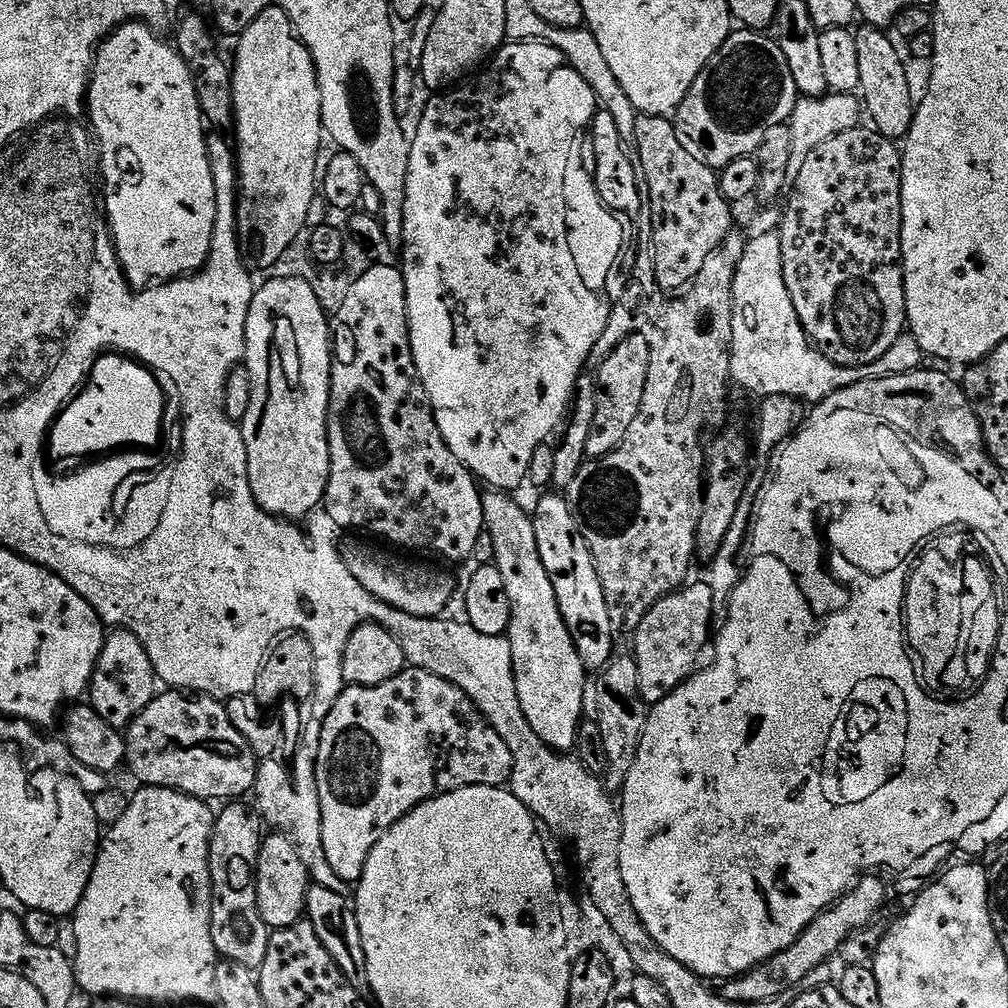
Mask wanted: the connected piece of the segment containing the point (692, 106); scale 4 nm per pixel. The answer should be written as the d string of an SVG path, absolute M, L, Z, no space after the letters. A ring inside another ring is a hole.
M736 30L726 38L718 54L706 62L702 74L694 78L694 86L690 86L686 98L674 113L674 123L682 146L686 146L698 162L719 170L738 158L759 153L766 130L770 130L770 126L788 124L797 101L794 74L790 74L786 54L782 54L775 39L760 30Z

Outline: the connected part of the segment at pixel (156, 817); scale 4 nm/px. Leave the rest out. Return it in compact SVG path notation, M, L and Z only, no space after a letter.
M140 786L137 789L136 793L131 793L129 806L126 807L122 818L111 824L103 833L100 850L96 853L96 865L90 874L90 882L86 886L82 902L76 907L70 920L73 926L72 934L76 938L76 956L74 952L76 983L81 993L89 992L92 998L123 997L129 1002L136 1002L136 1000L152 1000L156 992L160 992L164 1000L192 1000L196 996L195 990L184 988L192 972L210 978L214 974L218 960L218 953L212 941L212 875L208 869L214 812L208 809L211 807L205 801L173 788Z

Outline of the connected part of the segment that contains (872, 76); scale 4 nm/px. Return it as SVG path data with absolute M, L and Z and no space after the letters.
M864 26L861 29L856 32L860 79L858 92L862 97L867 119L868 116L872 119L869 120L871 127L881 132L887 140L903 141L912 125L914 111L914 96L912 100L912 84L908 81L908 68L904 65L899 50L896 49L897 41L885 29L871 26Z

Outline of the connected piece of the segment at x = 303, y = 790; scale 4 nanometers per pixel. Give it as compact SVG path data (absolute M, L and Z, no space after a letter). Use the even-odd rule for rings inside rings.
M267 757L257 765L252 794L253 797L256 796L254 802L261 819L274 827L271 829L291 837L313 883L349 897L352 892L351 885L335 874L322 845L321 802L318 798L316 767L308 766L304 772L298 772L300 768L292 768L291 774L291 771L288 768L286 770L278 761L275 757ZM293 781L300 783L300 792L296 791Z

